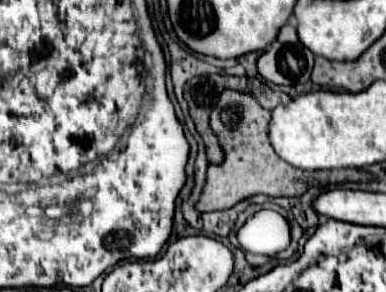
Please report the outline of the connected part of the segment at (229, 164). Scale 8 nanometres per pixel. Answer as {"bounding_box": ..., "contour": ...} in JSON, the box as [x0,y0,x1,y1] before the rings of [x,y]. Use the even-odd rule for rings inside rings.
{"bounding_box":[196,90,318,212],"contour":[[[228,90],[226,100],[228,102],[216,104],[218,108],[214,108],[212,116],[210,116],[210,126],[218,134],[220,146],[222,146],[226,158],[220,166],[208,168],[208,180],[206,180],[206,186],[204,186],[204,196],[196,204],[196,208],[200,212],[226,210],[226,208],[232,208],[234,204],[238,204],[238,202],[242,202],[250,196],[256,196],[256,194],[266,194],[270,198],[302,196],[310,186],[318,184],[316,174],[302,172],[302,170],[296,170],[294,166],[288,166],[288,162],[278,158],[278,154],[272,150],[272,144],[270,144],[270,138],[268,138],[268,118],[270,118],[268,110],[258,108],[256,100],[252,96],[240,94],[236,90]],[[226,104],[242,108],[238,128],[228,128],[228,126],[222,124],[220,110]]]}

